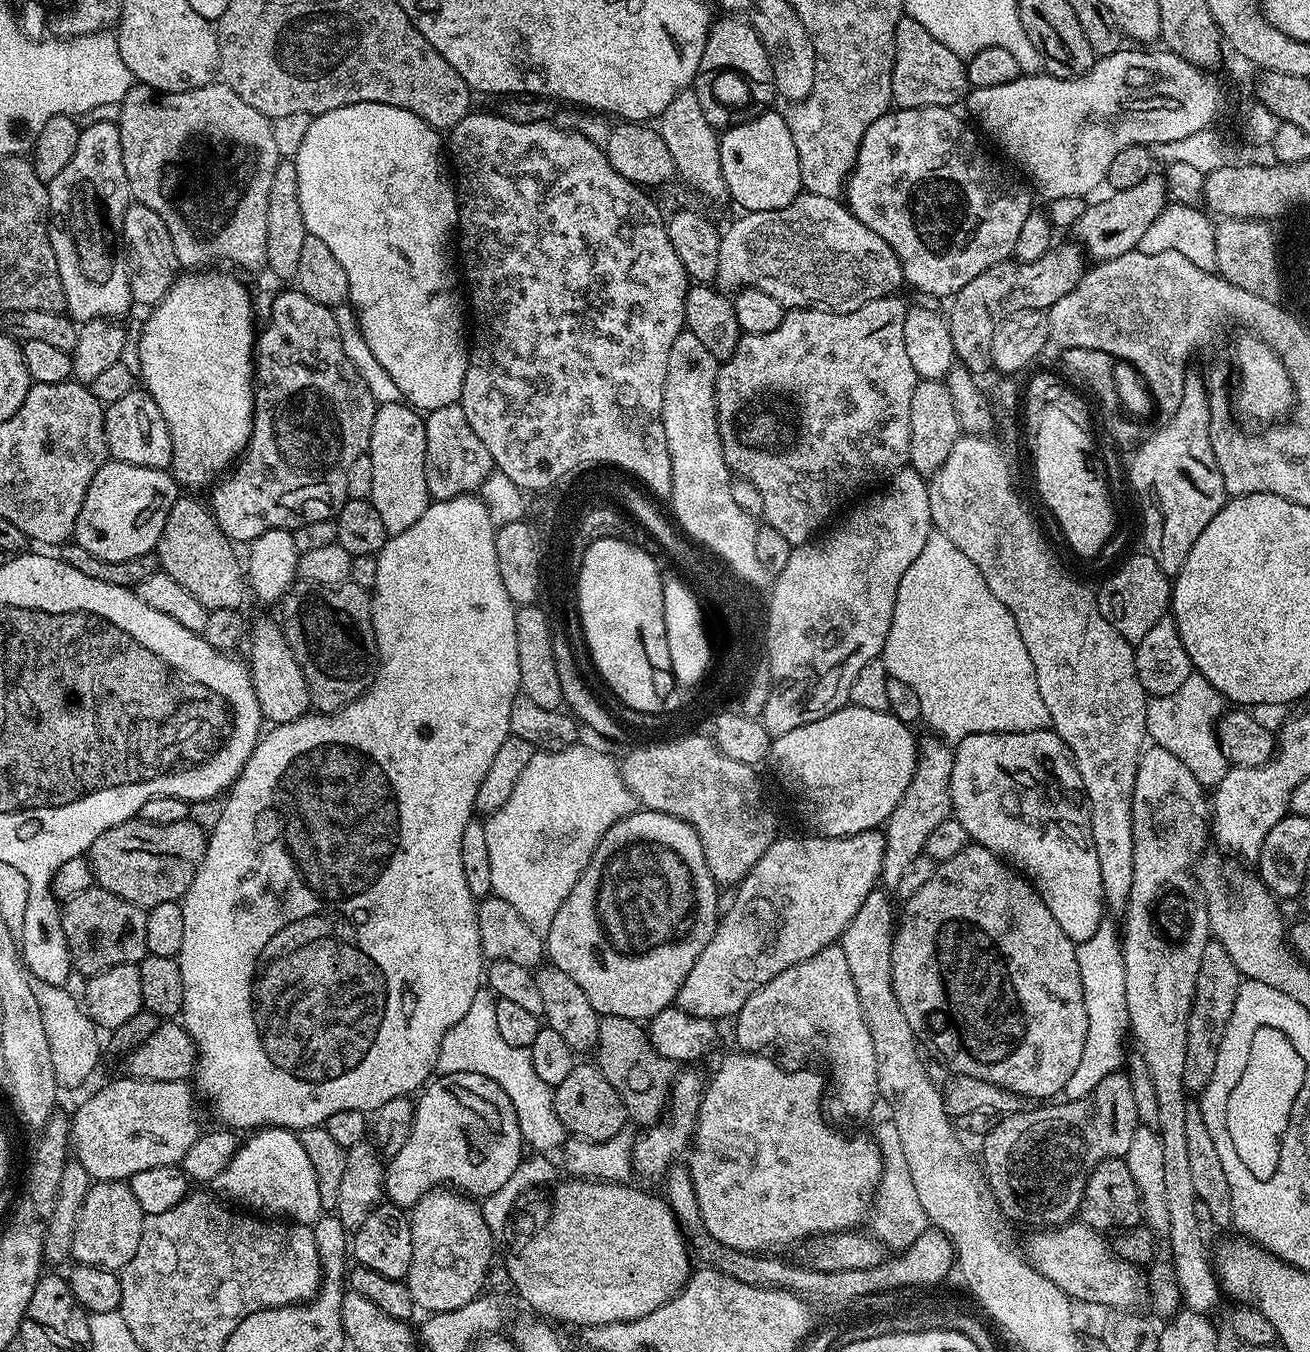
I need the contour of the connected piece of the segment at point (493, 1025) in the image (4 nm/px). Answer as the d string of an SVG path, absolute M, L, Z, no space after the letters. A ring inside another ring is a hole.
M481 986L478 994L474 994L474 1002L461 1020L454 1022L450 1030L446 1030L446 1038L442 1038L442 1046L438 1050L436 1072L441 1076L450 1074L482 1074L482 1078L490 1078L506 1090L506 1098L514 1102L514 1110L518 1114L520 1136L525 1145L536 1154L552 1154L552 1151L563 1149L566 1133L562 1122L556 1119L553 1085L542 1082L534 1070L534 1062L530 1062L527 1048L509 1046L502 1039L498 1030L496 1016L497 997L487 987Z

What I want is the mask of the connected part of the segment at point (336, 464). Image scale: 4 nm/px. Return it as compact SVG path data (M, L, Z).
M299 290L291 291L277 291L275 293L273 313L266 319L254 349L254 391L252 394L254 410L252 411L252 433L248 439L248 446L239 457L235 467L211 489L211 492L213 492L212 500L210 499L210 511L216 517L217 526L233 542L239 542L239 540L251 542L275 528L291 530L303 524L322 522L336 517L342 510L344 503L349 500L346 490L346 474L350 470L350 465L359 456L367 453L370 446L370 434L374 430L374 414L378 407L377 402L370 394L370 386L366 386L366 382L360 371L354 366L354 362L350 362L350 358L346 358L346 350L342 350L342 338L338 335L338 322L335 321L333 309L314 302L314 298L306 298L306 294L302 294Z

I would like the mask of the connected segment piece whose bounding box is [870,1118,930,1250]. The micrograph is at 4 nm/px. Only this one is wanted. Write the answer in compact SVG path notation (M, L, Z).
M884 1118L876 1128L874 1139L880 1151L884 1172L880 1176L875 1197L870 1205L870 1232L885 1249L903 1250L909 1248L914 1238L918 1238L930 1228L928 1215L922 1210L922 1202L918 1202L918 1193L910 1179L910 1166L906 1162L906 1153L902 1150L898 1126L894 1126L891 1118Z

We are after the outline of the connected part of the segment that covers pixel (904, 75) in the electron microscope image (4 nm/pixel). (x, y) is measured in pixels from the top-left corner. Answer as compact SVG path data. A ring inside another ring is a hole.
M901 16L894 34L892 104L896 108L952 108L970 91L965 61L954 50L946 50L914 18Z

